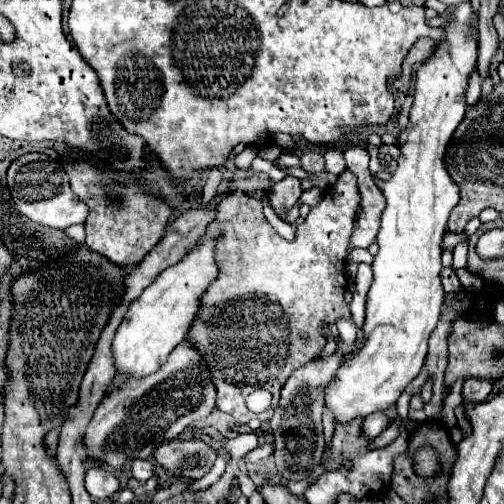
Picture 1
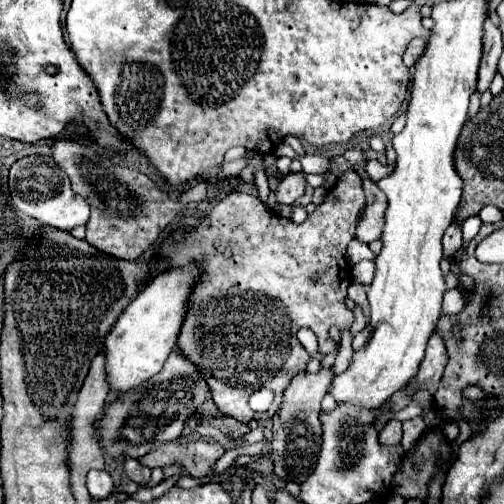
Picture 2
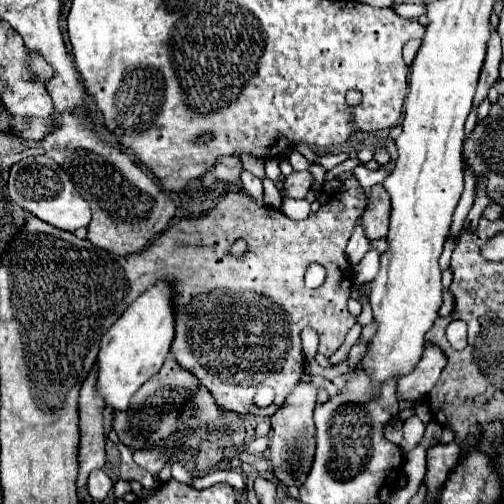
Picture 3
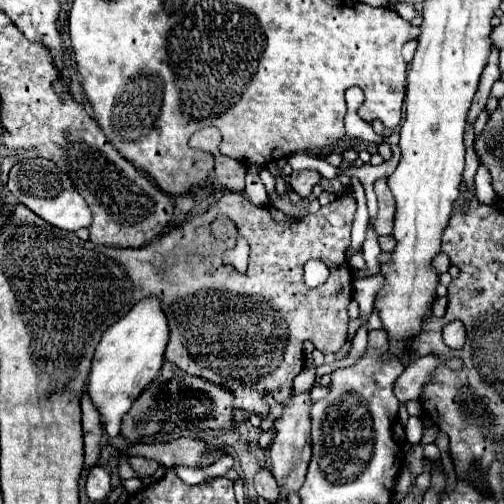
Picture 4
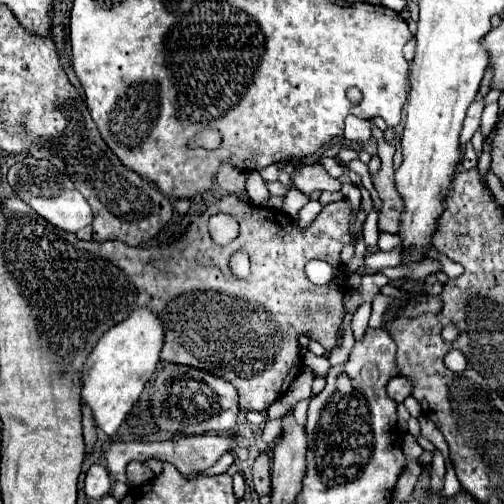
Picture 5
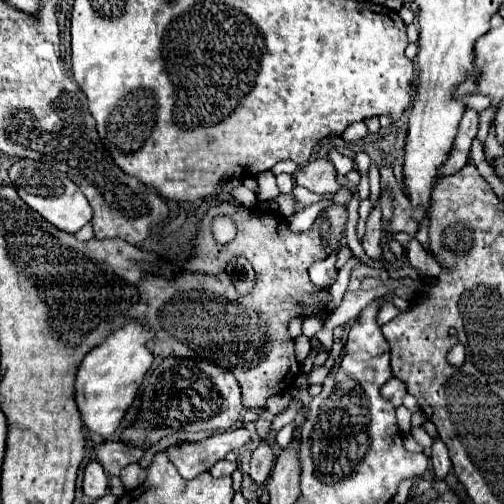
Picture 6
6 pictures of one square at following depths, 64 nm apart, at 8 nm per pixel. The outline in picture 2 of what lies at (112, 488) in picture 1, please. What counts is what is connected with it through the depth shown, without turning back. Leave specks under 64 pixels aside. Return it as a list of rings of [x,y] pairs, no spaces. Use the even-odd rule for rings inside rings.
[[[92,470],[92,472],[88,472],[86,486],[88,486],[88,492],[94,500],[104,500],[112,494],[114,480],[110,478],[110,474],[106,470]]]

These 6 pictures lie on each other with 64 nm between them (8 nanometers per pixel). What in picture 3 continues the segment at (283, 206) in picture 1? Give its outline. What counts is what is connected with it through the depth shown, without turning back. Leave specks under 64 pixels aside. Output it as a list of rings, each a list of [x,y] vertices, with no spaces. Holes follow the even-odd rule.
[[[308,170],[292,172],[290,176],[284,178],[282,192],[284,192],[284,196],[290,196],[290,198],[306,198],[312,184],[314,184],[314,178],[312,178],[312,174]]]

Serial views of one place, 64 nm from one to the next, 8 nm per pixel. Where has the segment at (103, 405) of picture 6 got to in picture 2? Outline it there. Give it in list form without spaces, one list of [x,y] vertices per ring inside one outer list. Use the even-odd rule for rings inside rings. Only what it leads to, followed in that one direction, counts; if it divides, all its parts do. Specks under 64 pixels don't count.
[[[196,264],[160,272],[144,286],[140,296],[128,304],[128,308],[120,314],[120,320],[116,320],[104,338],[106,380],[116,400],[122,400],[128,392],[162,370],[164,360],[176,346],[180,320],[184,320],[184,304],[188,302],[188,292],[192,290],[192,284],[198,280],[198,276],[200,270]]]

